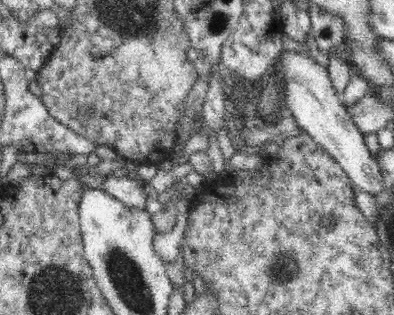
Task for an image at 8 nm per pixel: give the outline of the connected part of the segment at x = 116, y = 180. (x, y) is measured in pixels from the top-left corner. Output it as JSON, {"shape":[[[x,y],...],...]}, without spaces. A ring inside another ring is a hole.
{"shape":[[[111,172],[101,179],[104,190],[117,197],[131,208],[147,208],[147,194],[142,190],[142,184],[137,178],[121,177],[117,172]]]}

